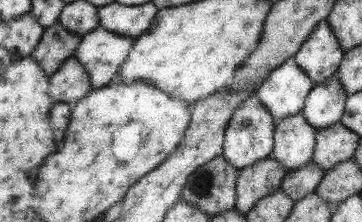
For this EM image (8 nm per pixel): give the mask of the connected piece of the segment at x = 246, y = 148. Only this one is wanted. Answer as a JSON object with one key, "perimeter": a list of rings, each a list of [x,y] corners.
{"perimeter":[[[255,93],[246,97],[246,100],[242,100],[240,106],[233,111],[224,130],[224,143],[221,153],[224,160],[240,171],[257,161],[268,158],[273,147],[273,121],[273,118],[267,113],[266,107],[258,100]]]}

